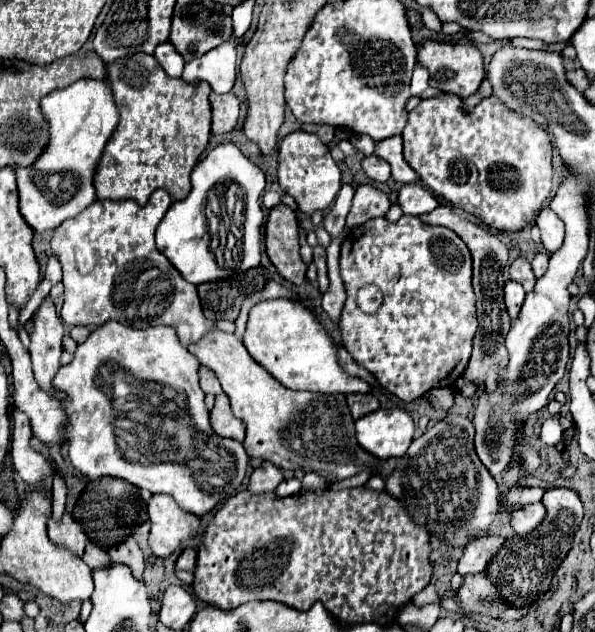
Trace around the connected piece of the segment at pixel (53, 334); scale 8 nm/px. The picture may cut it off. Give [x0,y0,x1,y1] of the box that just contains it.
[29,295,63,399]

